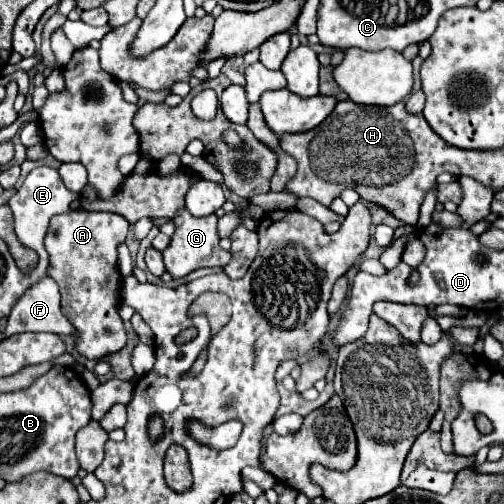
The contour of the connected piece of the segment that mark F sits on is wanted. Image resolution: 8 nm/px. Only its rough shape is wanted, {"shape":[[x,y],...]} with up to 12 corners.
{"shape":[[44,278],[16,302],[6,336],[74,336],[58,284]]}

